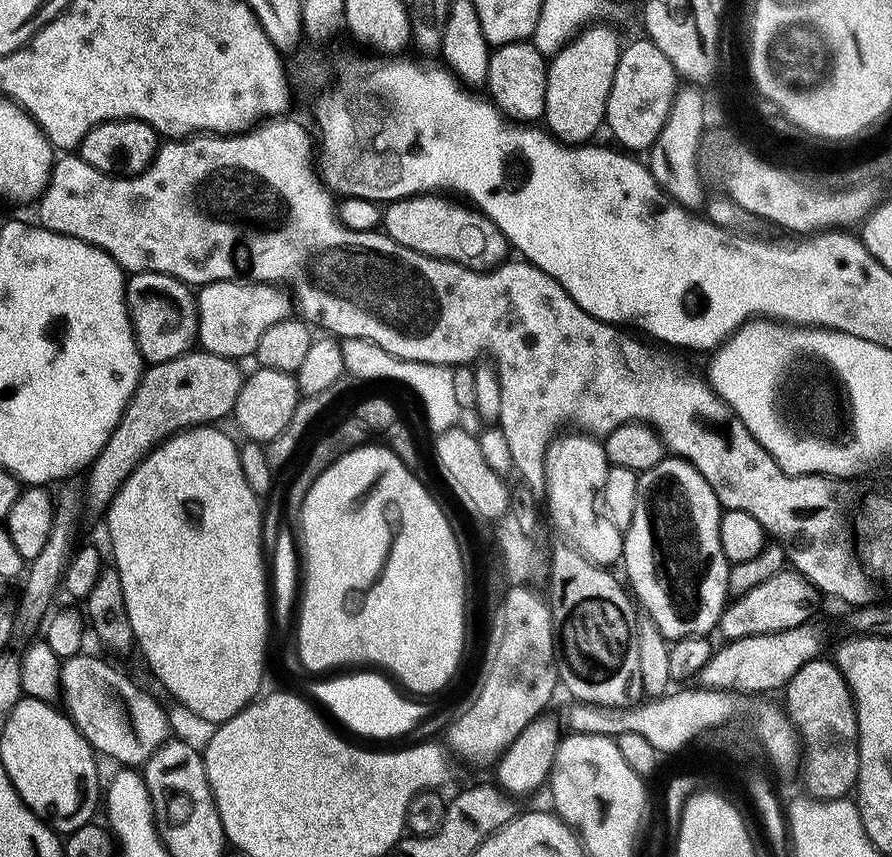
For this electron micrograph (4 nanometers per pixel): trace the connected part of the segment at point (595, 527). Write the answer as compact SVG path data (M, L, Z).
M560 434L546 450L543 499L548 499L552 524L574 550L591 563L612 566L623 554L624 533L606 518L602 507L604 483L610 465L604 445L595 436L587 434Z

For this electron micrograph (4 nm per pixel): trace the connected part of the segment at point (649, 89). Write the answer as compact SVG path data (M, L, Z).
M639 39L621 47L604 115L606 128L612 131L613 138L617 140L613 141L632 154L640 154L651 148L658 134L662 134L662 126L666 124L670 106L678 91L678 77L670 58L666 58L666 54L662 54L652 40Z

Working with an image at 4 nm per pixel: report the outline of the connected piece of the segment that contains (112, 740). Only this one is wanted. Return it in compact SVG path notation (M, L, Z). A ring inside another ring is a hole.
M81 652L67 657L60 668L61 699L76 728L93 751L125 767L141 767L169 739L170 724L161 706L130 677L106 661Z

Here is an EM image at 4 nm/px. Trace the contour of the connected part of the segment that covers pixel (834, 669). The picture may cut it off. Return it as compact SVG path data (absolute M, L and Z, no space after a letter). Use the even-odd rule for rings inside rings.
M817 658L806 662L794 678L783 689L783 707L800 736L802 749L802 773L804 784L808 787L807 795L818 800L842 800L855 789L858 778L858 746L856 745L856 703L848 689L846 678L831 659Z

